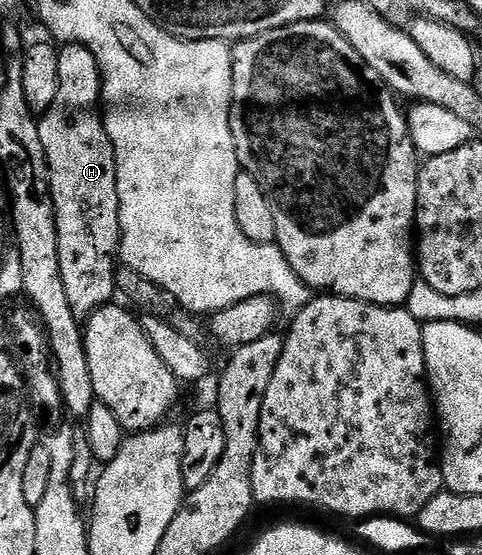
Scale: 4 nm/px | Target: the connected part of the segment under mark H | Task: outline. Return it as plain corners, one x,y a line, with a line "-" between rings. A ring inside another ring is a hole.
64,43
59,50
58,95
54,95
54,103
50,103
48,110
39,118
40,134
54,199
62,283
74,315
84,323
94,310
113,304
118,293
120,204
116,156
104,126
104,80
98,59
94,59
94,55
81,45

